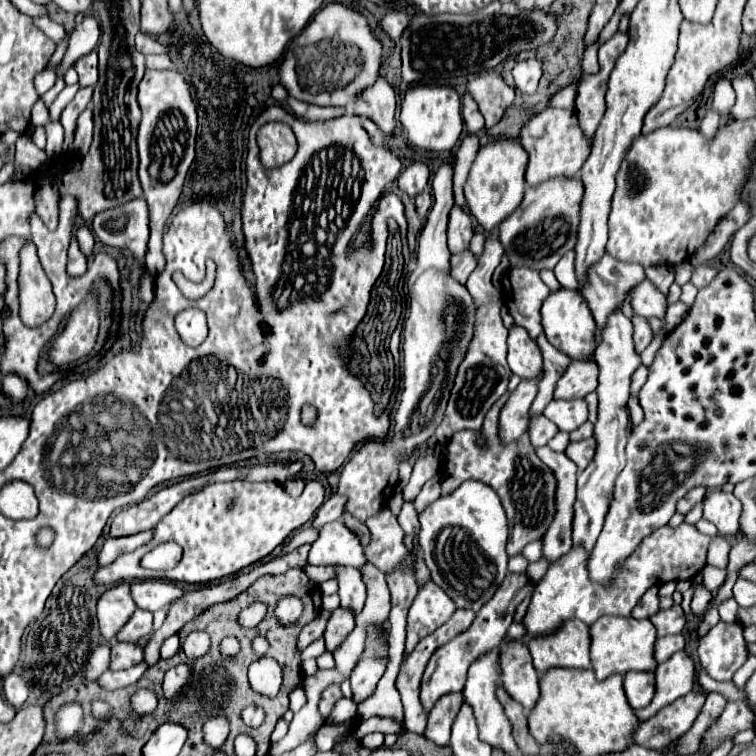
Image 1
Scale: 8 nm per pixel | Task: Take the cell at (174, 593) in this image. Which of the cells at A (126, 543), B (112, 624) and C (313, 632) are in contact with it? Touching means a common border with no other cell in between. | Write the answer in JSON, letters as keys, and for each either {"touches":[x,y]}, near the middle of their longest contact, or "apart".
{"A":"apart","B":{"touches":[131,596]},"C":"apart"}

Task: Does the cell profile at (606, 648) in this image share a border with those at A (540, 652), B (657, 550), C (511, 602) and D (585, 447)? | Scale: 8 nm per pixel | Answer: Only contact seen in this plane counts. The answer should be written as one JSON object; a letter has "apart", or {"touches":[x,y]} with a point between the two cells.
{"A":{"touches":[590,647]},"B":{"touches":[609,615]},"C":"apart","D":"apart"}

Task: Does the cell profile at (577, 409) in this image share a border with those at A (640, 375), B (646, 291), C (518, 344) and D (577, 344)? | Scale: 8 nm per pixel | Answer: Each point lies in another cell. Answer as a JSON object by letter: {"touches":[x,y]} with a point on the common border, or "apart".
{"A":"apart","B":"apart","C":"apart","D":"apart"}

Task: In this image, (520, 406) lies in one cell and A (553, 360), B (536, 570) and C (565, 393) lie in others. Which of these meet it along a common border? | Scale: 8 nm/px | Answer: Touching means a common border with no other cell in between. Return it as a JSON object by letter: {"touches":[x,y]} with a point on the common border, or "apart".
{"A":{"touches":[535,396]},"B":"apart","C":"apart"}

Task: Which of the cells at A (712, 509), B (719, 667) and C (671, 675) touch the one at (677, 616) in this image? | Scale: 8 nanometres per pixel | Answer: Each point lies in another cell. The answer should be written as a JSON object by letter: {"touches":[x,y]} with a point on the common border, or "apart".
{"A":"apart","B":"apart","C":"apart"}

